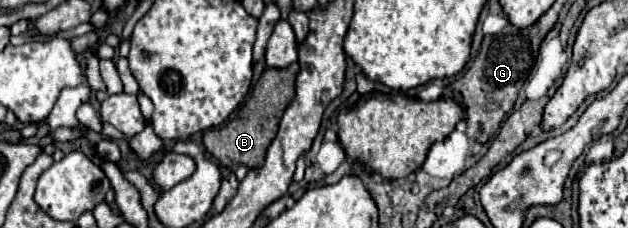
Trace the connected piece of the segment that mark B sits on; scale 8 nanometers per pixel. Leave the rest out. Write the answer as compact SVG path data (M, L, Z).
M297 62L287 68L265 68L261 78L253 86L251 98L243 104L237 118L233 118L231 122L227 122L219 128L211 128L203 134L203 144L205 144L207 152L231 170L235 170L239 164L245 164L249 168L259 168L265 160L267 146L271 144L271 140L277 134L277 126L279 126L281 116L295 96L297 72L299 72Z

